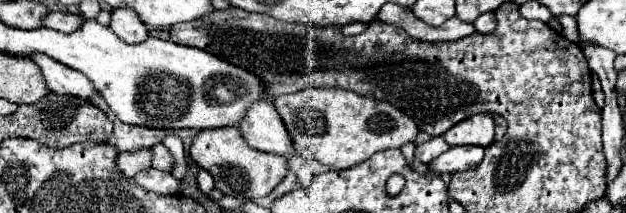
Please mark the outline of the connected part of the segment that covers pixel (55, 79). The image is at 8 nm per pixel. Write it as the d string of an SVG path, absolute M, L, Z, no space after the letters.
M33 54L29 56L41 70L41 76L45 80L45 84L49 86L49 90L59 92L59 94L73 94L79 98L85 98L91 102L95 88L89 82L89 78L85 78L81 72L71 70L69 66L61 64L61 62L53 62L53 58L45 56L45 54Z

